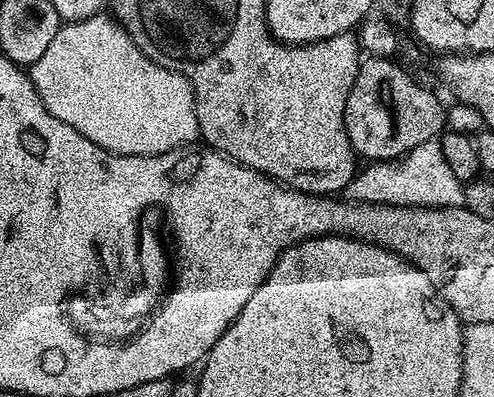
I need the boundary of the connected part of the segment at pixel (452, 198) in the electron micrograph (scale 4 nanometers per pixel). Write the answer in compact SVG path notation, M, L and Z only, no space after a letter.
M436 139L418 145L407 155L391 161L372 161L361 166L346 188L353 203L394 205L395 207L459 207L464 201L464 187L454 177Z

